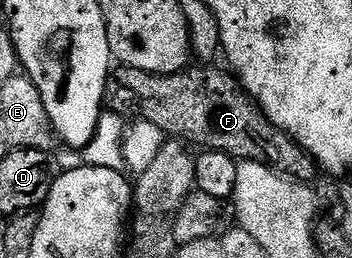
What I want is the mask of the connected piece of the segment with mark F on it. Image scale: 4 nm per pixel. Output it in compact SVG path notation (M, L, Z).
M117 67L112 70L107 105L114 114L138 113L142 122L161 129L162 134L184 139L202 150L214 149L236 157L238 162L257 161L302 183L309 183L319 166L308 151L284 129L277 129L257 102L228 68L186 67L178 73L148 73Z

